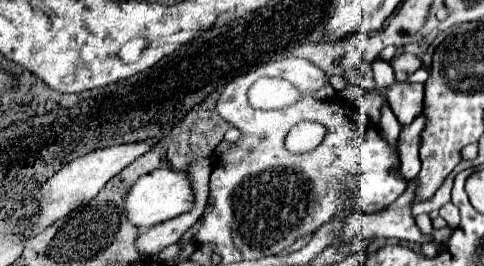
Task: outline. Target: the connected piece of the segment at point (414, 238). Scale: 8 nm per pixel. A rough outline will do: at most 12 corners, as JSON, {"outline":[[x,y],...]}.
{"outline":[[415,181],[385,211],[353,213],[337,241],[397,237],[433,243],[411,217]]}

